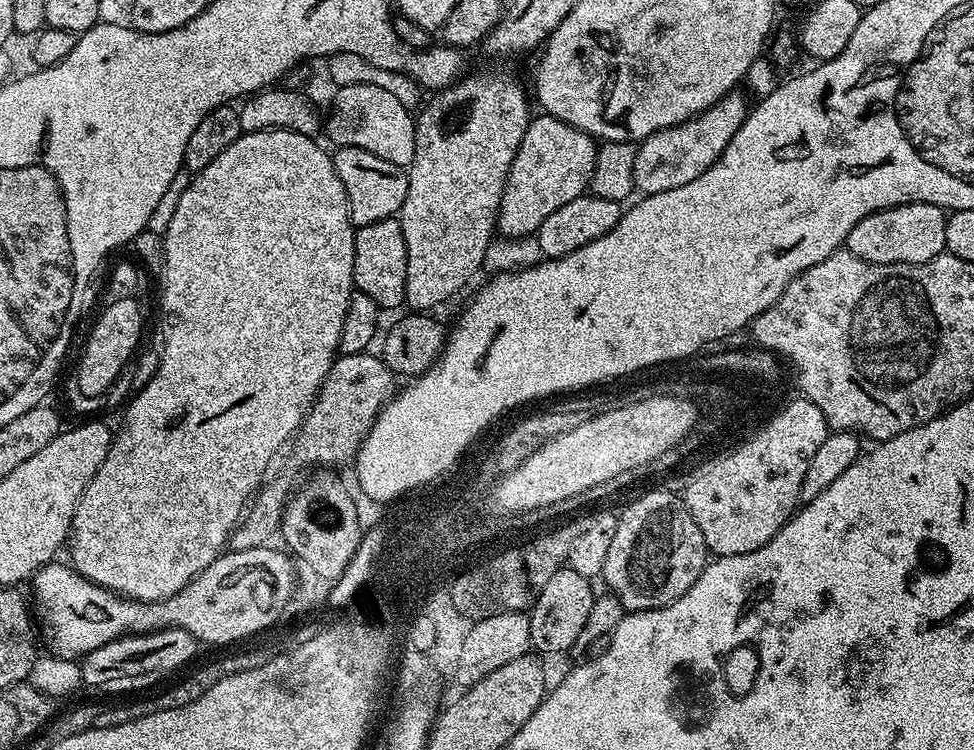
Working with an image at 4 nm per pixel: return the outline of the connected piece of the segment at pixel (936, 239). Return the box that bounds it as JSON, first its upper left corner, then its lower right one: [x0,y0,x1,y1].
[846,204,945,264]

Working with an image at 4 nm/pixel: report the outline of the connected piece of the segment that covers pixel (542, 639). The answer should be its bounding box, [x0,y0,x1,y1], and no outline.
[528,566,594,653]

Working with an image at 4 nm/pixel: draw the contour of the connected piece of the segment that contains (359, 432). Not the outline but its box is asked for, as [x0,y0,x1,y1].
[294,351,397,465]

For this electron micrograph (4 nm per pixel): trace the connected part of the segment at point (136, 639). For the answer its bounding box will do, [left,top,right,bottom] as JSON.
[79,628,197,694]

